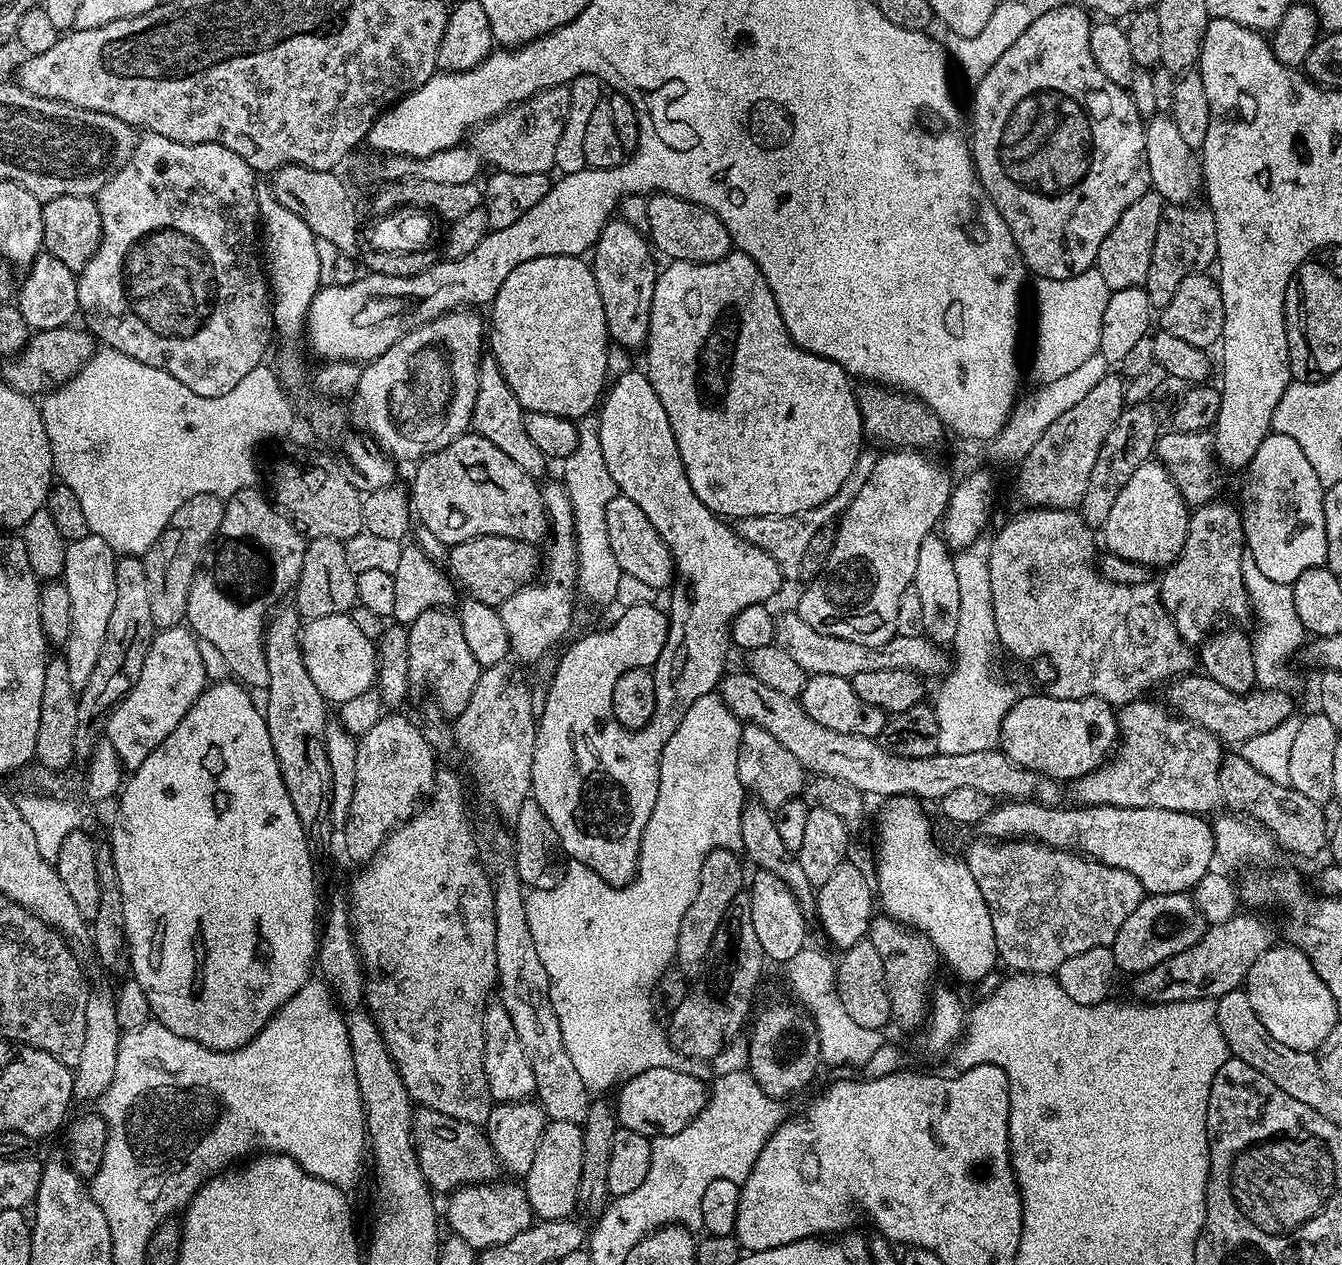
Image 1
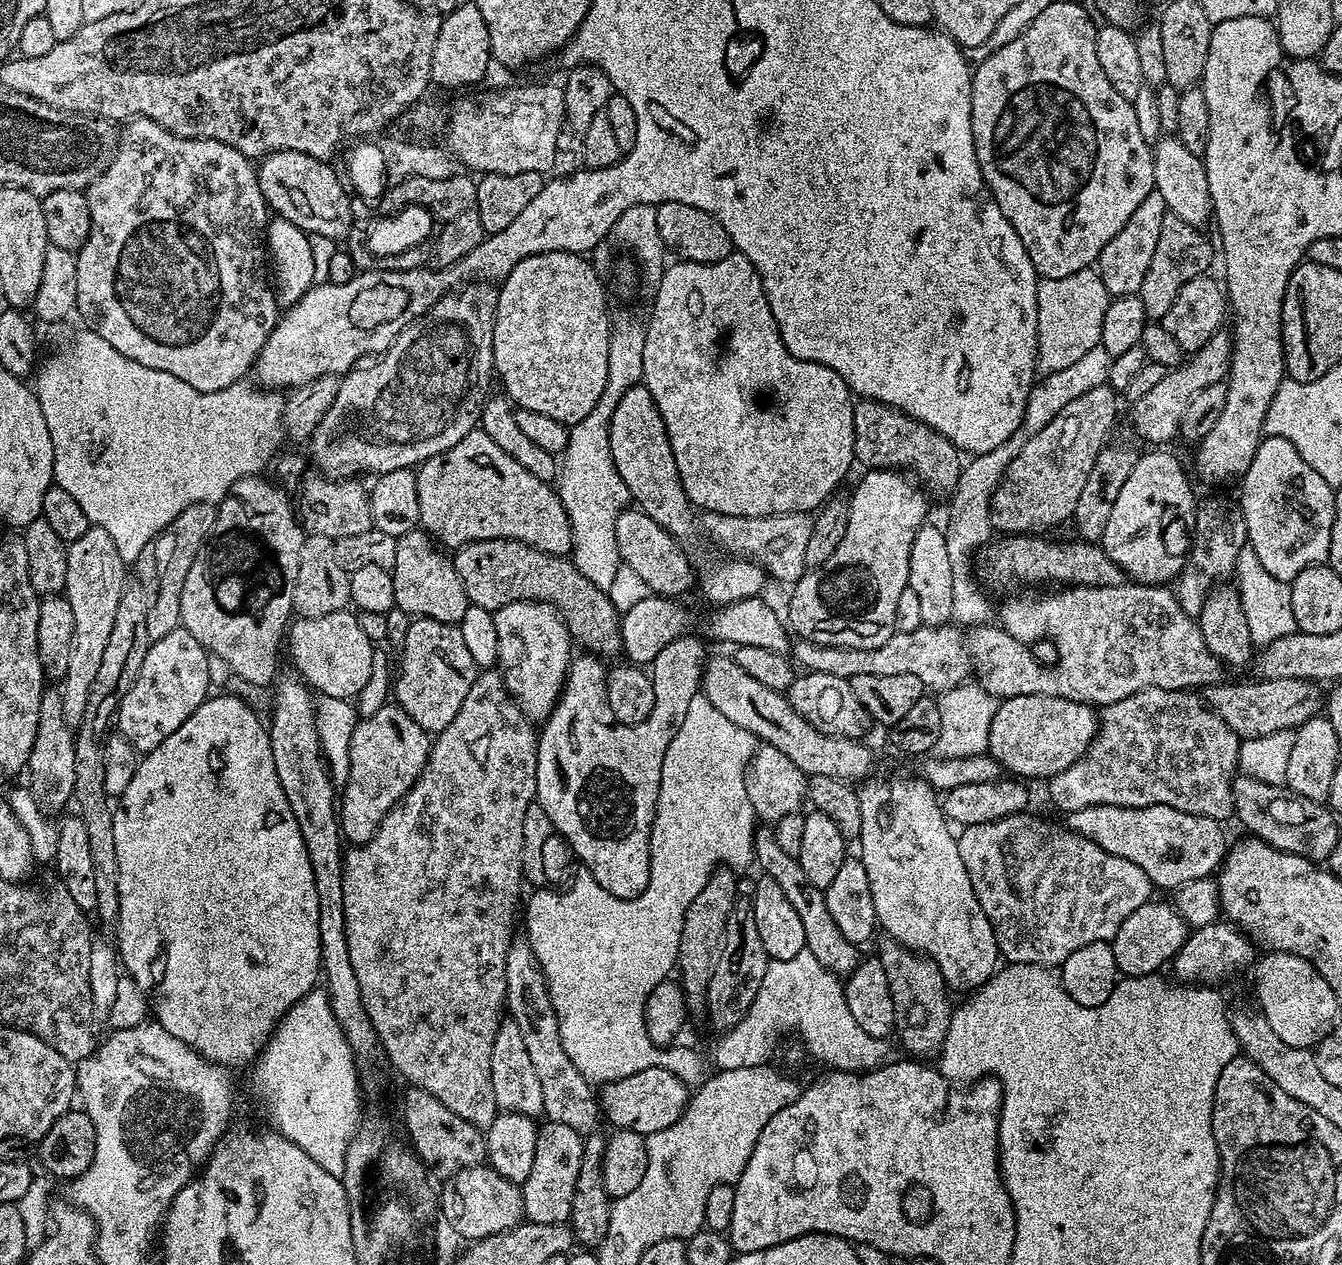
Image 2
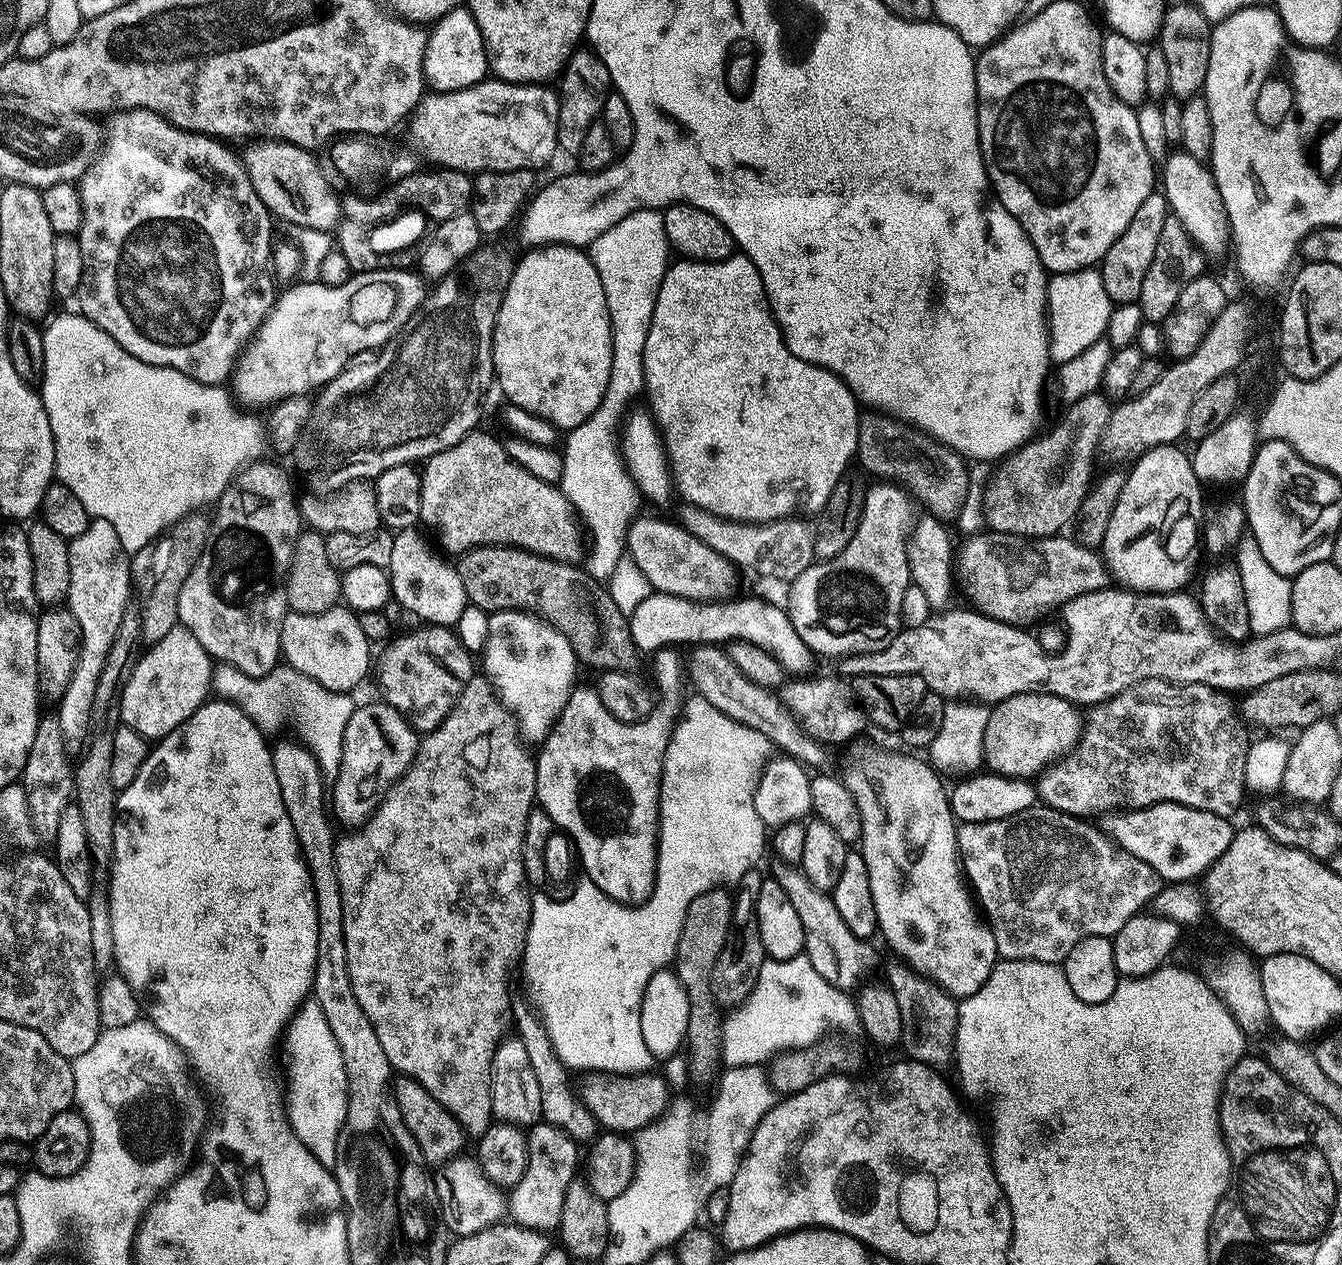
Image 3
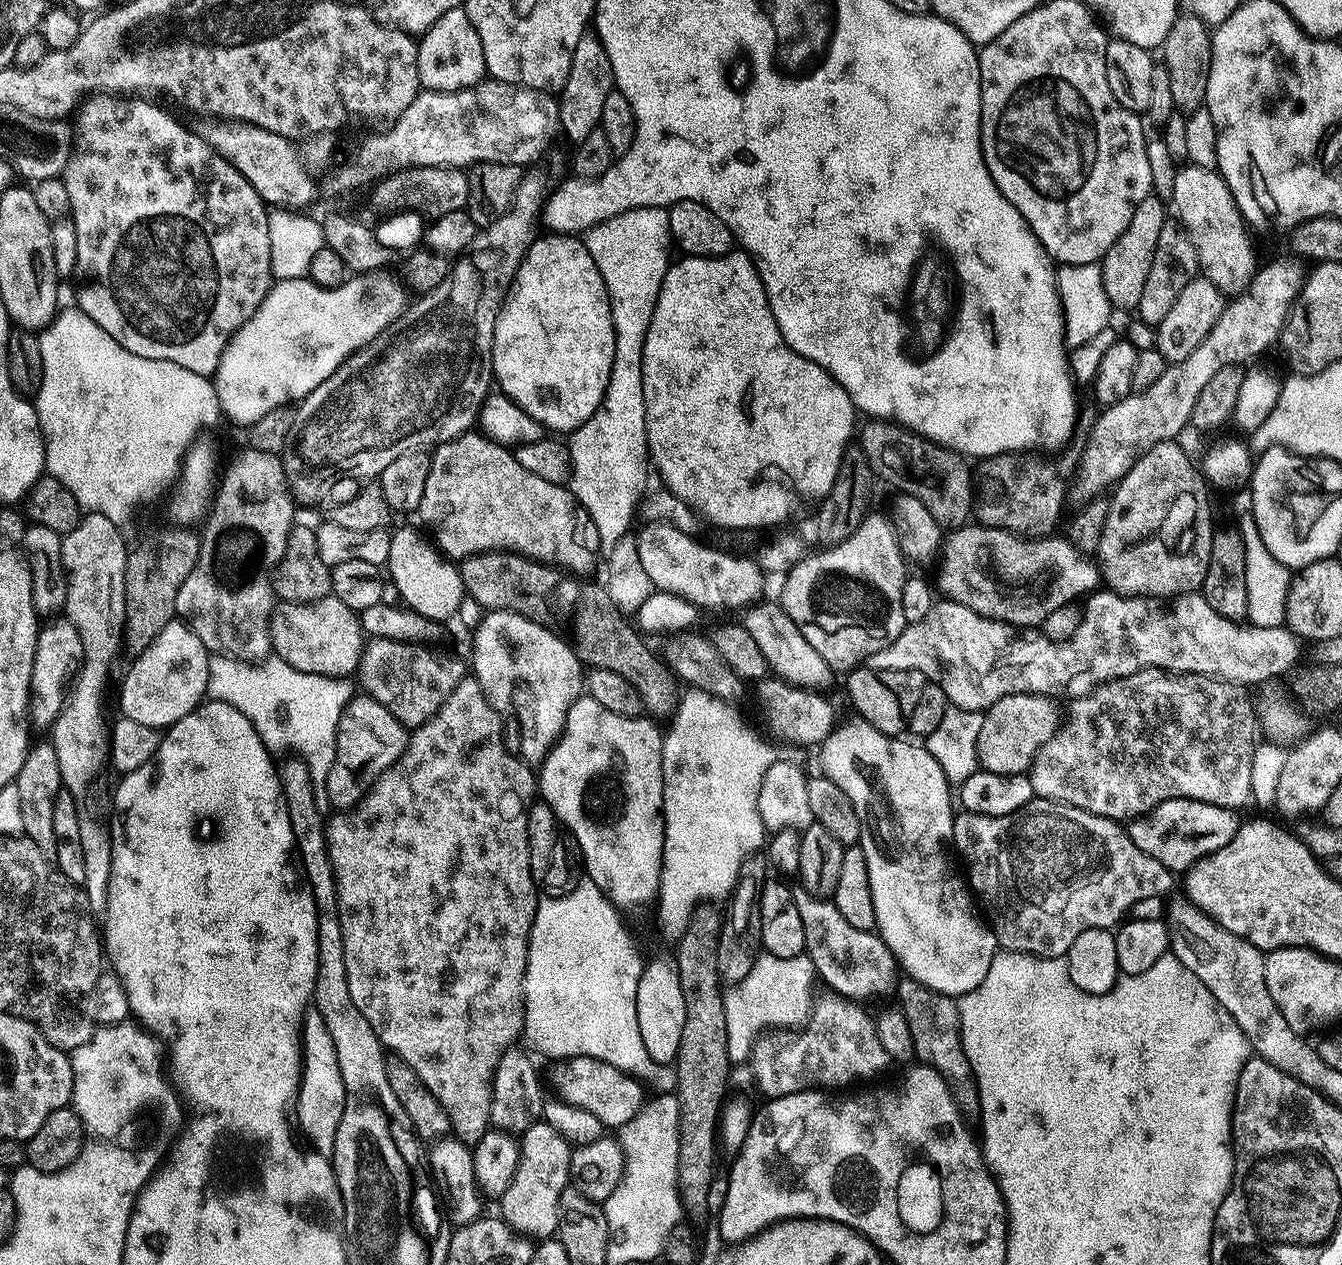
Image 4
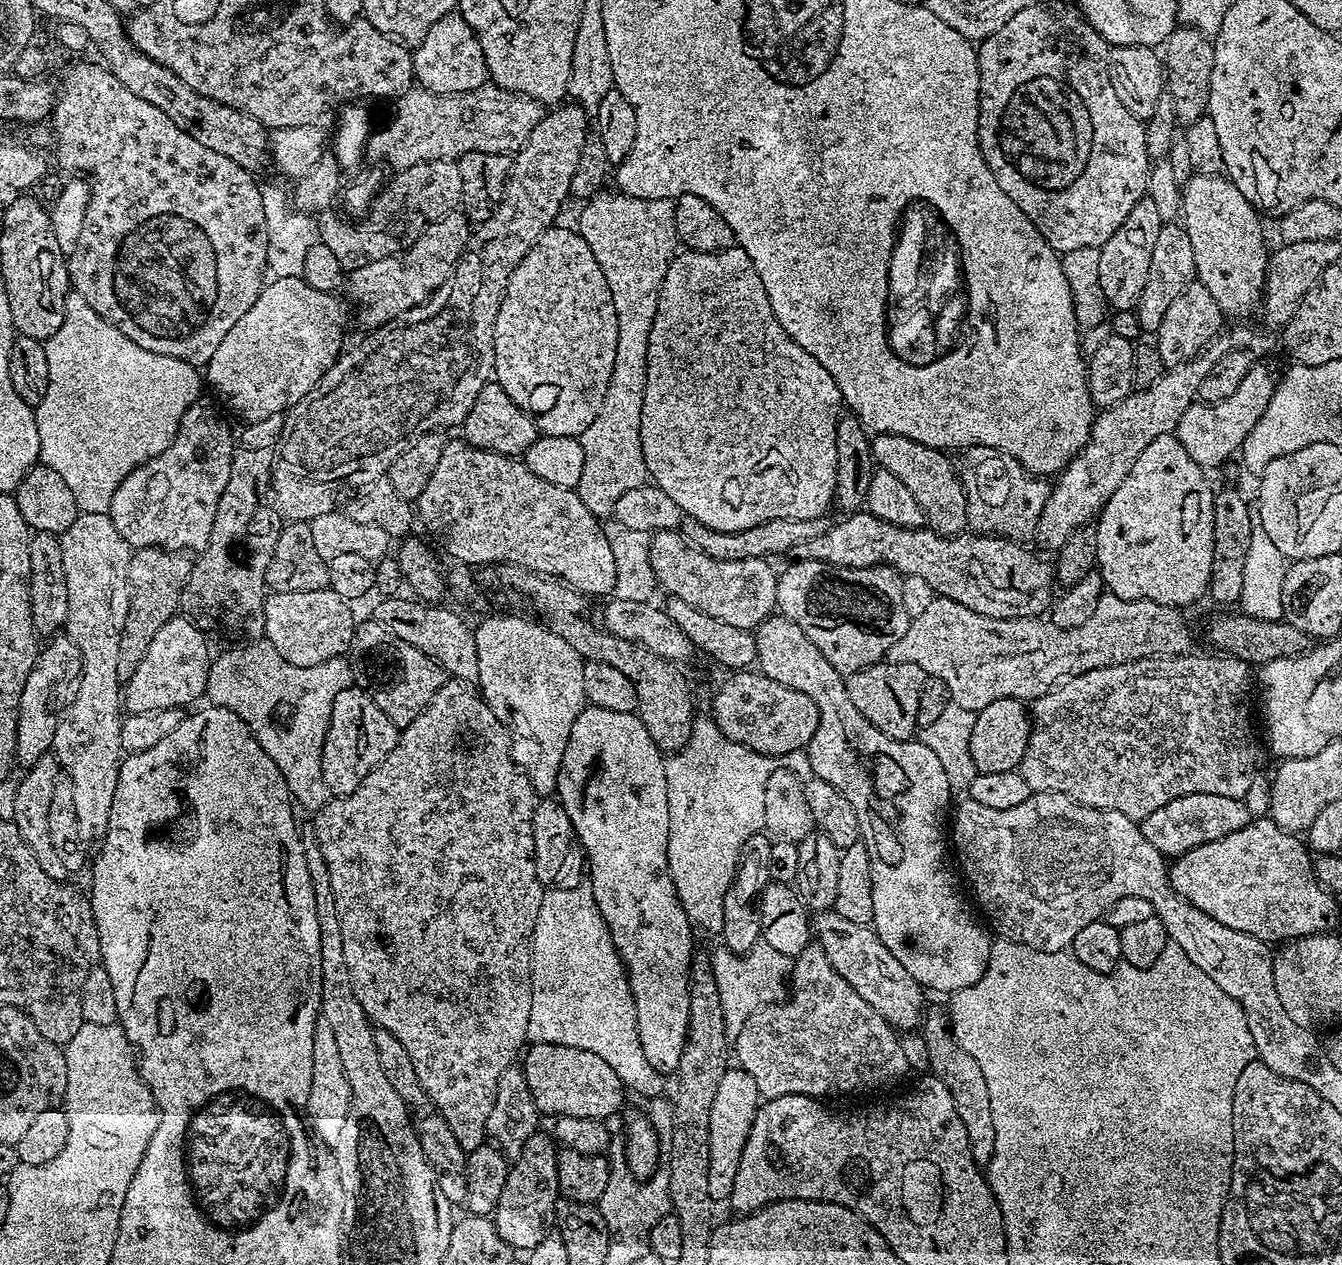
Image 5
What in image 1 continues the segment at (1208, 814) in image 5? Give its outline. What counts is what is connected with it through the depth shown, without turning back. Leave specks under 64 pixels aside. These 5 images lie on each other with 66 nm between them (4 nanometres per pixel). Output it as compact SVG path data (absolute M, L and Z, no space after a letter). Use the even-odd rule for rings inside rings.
M1035 800L1004 802L982 821L983 835L995 841L1031 838L1052 848L1079 849L1083 855L1134 874L1145 893L1174 894L1195 889L1217 859L1211 823L1195 812L1161 808L1119 808L1109 804L1047 808Z

